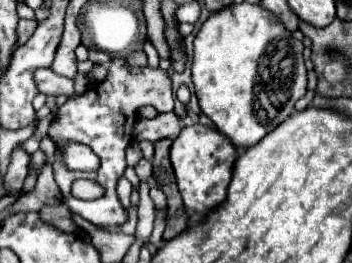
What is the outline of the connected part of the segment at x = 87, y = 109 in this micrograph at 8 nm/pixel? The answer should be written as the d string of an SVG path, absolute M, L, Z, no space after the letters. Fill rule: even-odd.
M111 58L111 66L107 72L107 78L103 82L89 84L89 88L71 100L67 100L55 118L55 122L49 128L49 136L57 146L63 146L65 142L81 142L87 144L99 158L101 166L95 172L71 172L63 166L61 154L57 152L57 160L53 164L55 180L63 192L63 202L71 208L71 212L83 216L97 228L109 228L109 226L121 226L127 220L127 212L123 210L119 198L117 198L117 182L123 178L123 172L127 168L125 164L125 150L133 142L133 124L137 120L137 112L141 106L153 106L157 110L173 110L173 92L171 92L171 78L161 68L151 66L129 66L125 58ZM77 178L89 178L99 182L105 188L105 196L93 202L73 198L71 184Z

